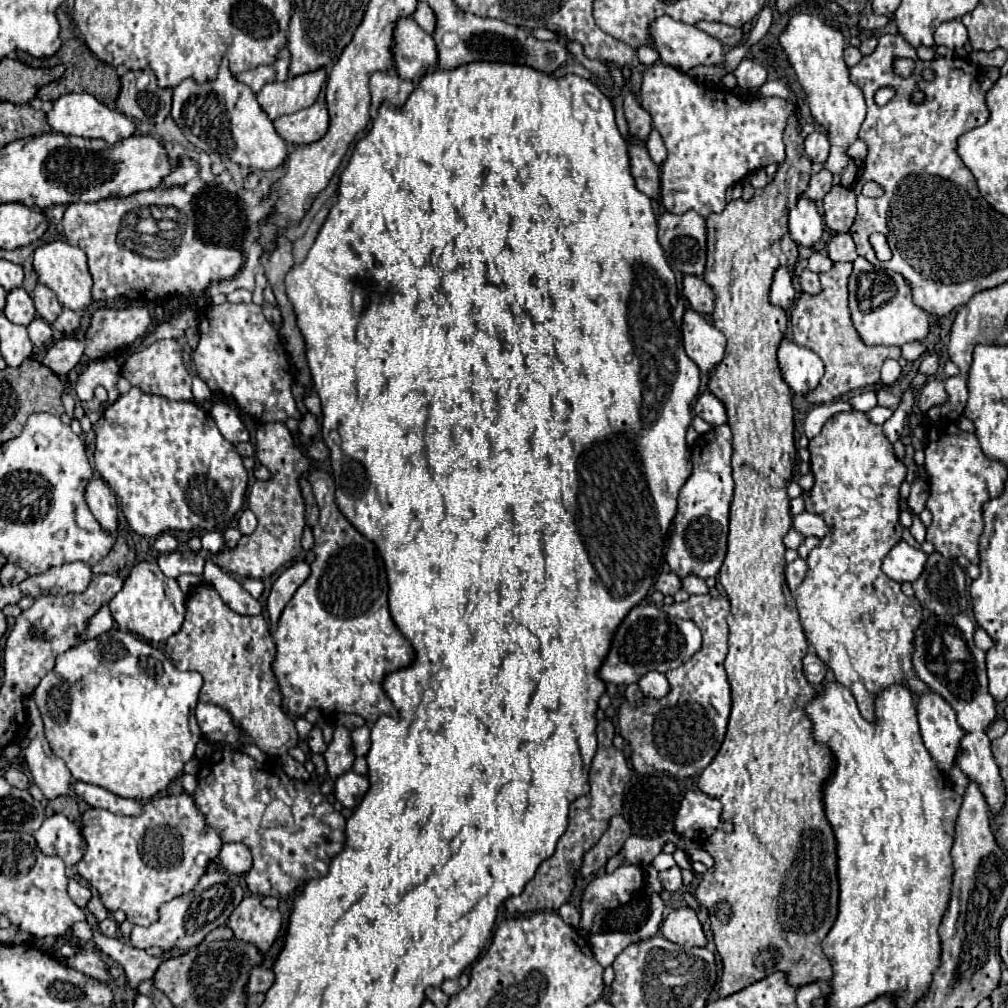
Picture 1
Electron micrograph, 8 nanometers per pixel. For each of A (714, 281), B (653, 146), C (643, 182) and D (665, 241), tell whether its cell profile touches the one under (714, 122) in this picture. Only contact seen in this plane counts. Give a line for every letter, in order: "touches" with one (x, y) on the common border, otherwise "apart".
A: touches (783, 140)
B: touches (663, 143)
C: touches (660, 183)
D: touches (685, 211)

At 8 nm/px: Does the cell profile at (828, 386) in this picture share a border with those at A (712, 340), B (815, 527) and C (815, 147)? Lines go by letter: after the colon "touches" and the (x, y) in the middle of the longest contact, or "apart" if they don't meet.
A: apart
B: apart
C: apart

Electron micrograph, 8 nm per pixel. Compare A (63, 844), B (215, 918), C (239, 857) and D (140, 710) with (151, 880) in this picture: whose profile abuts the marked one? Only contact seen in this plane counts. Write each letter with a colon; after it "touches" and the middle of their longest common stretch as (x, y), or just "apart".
A: touches (80, 831)
B: touches (171, 900)
C: touches (219, 852)
D: touches (152, 797)

